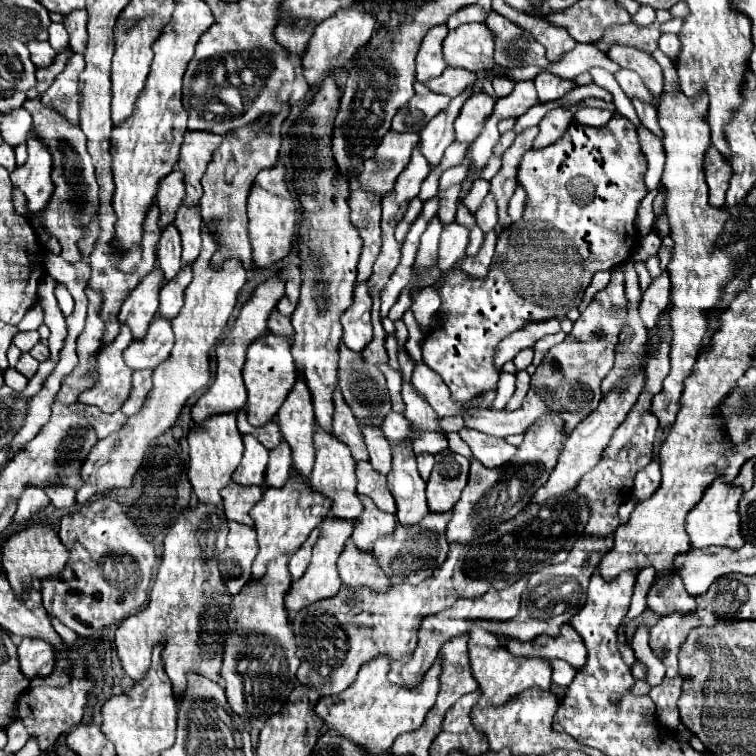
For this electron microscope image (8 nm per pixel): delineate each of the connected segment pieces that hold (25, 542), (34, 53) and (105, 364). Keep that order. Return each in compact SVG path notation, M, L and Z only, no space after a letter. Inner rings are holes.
M27 526L3 544L3 570L17 596L23 596L23 592L33 584L59 576L67 560L69 552L51 526Z
M31 40L29 44L27 44L27 48L29 48L29 52L31 52L31 60L33 60L33 64L35 66L41 66L41 68L45 68L45 66L49 66L51 62L53 62L53 56L55 56L55 50L51 48L51 44L47 42L47 40Z
M119 324L119 334L113 342L103 344L97 352L97 380L91 390L79 396L79 402L103 408L103 412L115 412L123 406L131 394L131 374L123 360L123 350L131 342L131 330L127 324Z

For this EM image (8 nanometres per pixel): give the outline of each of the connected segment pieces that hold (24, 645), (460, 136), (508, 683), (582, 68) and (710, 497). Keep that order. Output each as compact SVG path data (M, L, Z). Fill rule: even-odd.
M23 638L19 644L19 664L23 678L33 680L37 678L47 678L53 672L53 648L43 642L43 640L33 640L33 638Z
M485 92L469 98L463 104L463 108L461 108L461 112L453 124L455 140L463 142L463 144L471 144L481 134L485 122L493 114L493 106L495 106L493 98Z
M481 626L471 628L467 648L469 648L469 668L481 690L481 696L475 704L479 708L503 706L503 704L509 704L511 700L515 700L515 696L519 696L519 692L525 692L527 688L549 690L549 686L551 686L551 666L547 660L513 656L509 650L499 646L495 636L491 636Z
M577 44L571 52L567 52L561 62L551 64L547 68L547 72L565 78L565 80L573 80L575 76L579 76L581 72L587 72L591 68L603 68L609 72L617 72L619 64L615 64L611 58L607 58L607 54L603 54L597 46L593 44Z
M721 476L713 480L713 484L705 490L701 502L687 516L687 534L691 538L693 548L707 548L707 546L739 548L745 544L741 534L741 524L739 524L741 494L743 494L743 488L725 482Z

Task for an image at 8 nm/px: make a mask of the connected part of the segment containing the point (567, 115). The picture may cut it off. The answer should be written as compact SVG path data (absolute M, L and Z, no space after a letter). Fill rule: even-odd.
M563 108L551 110L537 126L539 134L533 142L533 148L545 148L545 146L553 144L555 140L559 140L563 136L563 132L569 128L571 120L573 120L573 114L569 110L563 110Z

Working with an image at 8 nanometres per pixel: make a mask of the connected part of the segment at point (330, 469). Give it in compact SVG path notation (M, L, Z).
M321 428L315 430L315 466L309 476L309 484L311 484L311 488L315 488L315 492L319 492L331 500L329 516L349 520L349 522L359 520L359 516L363 512L363 504L355 494L355 486L357 486L355 458L351 456L351 450L343 442L339 442L335 436L323 432Z

